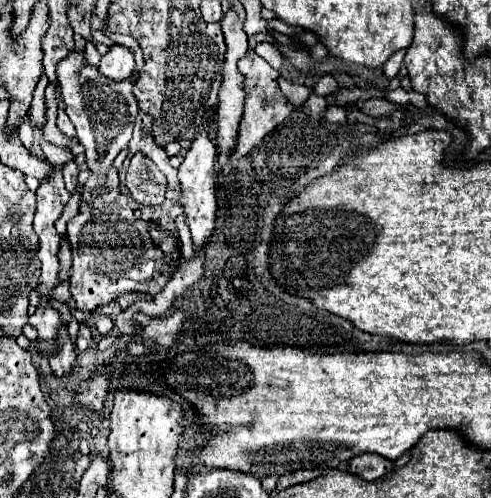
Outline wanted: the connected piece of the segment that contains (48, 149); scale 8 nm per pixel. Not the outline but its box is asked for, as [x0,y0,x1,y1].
[40,141,74,165]

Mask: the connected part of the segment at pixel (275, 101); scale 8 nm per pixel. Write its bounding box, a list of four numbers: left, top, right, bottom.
[222,49,294,173]

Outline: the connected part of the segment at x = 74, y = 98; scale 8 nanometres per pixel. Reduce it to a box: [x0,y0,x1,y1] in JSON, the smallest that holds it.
[56,49,140,207]

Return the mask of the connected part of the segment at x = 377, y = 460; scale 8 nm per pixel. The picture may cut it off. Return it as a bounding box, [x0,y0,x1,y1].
[348,453,394,481]

